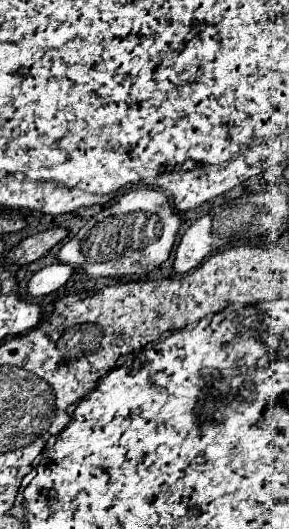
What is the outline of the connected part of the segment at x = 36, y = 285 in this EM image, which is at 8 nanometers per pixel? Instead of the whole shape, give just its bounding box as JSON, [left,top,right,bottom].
[27,263,75,297]

